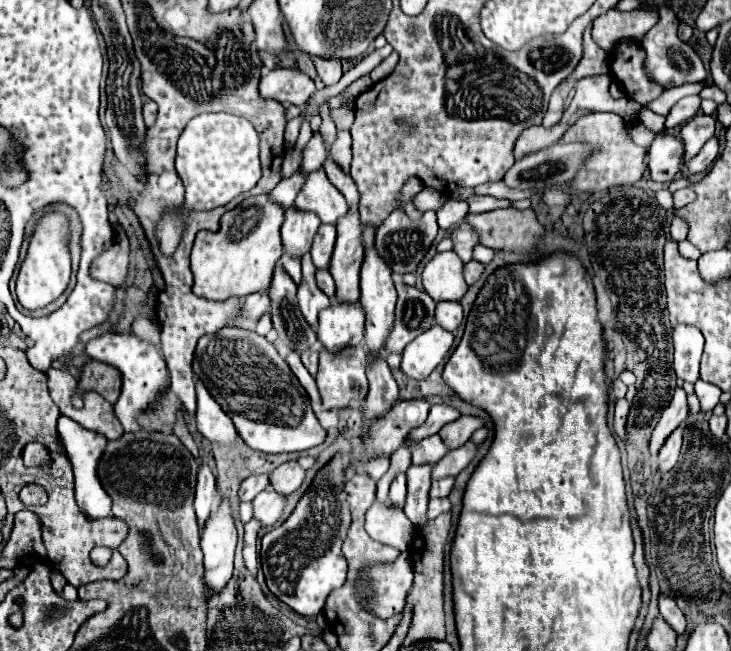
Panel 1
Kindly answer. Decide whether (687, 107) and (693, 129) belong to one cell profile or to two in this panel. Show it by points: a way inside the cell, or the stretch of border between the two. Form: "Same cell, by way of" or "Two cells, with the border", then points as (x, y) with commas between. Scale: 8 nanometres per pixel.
Two cells, with the border (678, 129), (681, 125), (684, 125), (686, 122), (688, 122), (688, 120), (691, 120), (692, 118), (694, 118), (694, 116), (697, 116), (700, 112)

